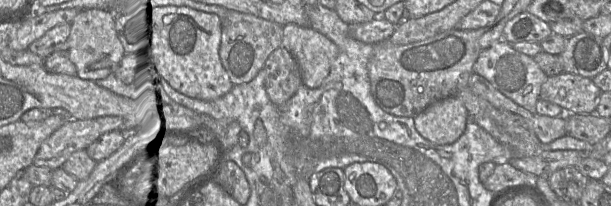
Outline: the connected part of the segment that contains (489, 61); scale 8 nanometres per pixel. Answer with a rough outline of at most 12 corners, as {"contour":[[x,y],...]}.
{"contour":[[497,42],[473,71],[536,112],[548,78],[533,57]]}

